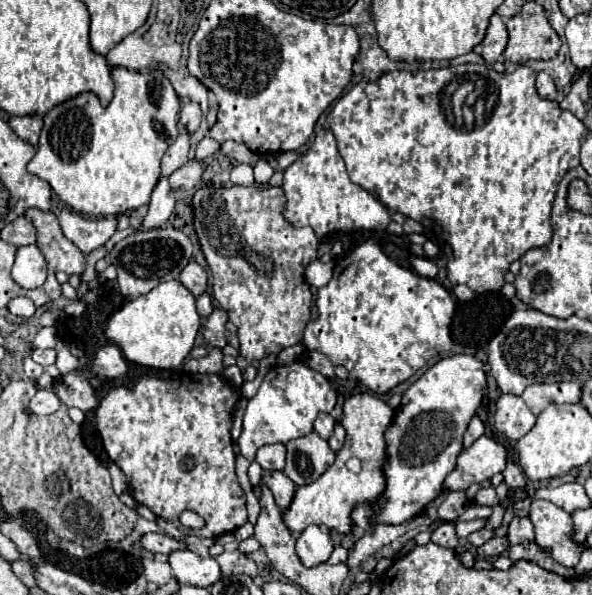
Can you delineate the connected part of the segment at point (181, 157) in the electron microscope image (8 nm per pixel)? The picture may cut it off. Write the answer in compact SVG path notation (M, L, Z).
M179 123L179 137L177 141L167 149L163 161L161 161L161 175L169 177L171 173L175 173L179 167L183 167L189 161L189 131L185 129L183 123Z

